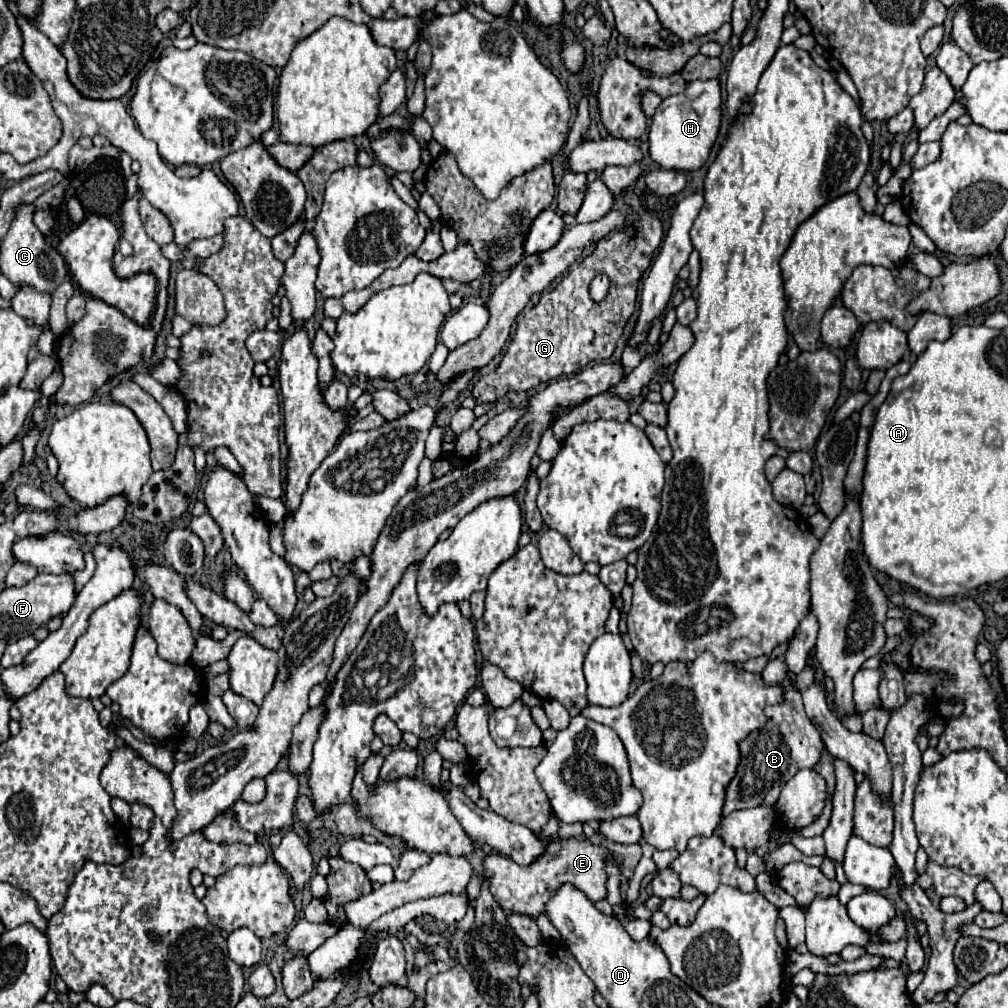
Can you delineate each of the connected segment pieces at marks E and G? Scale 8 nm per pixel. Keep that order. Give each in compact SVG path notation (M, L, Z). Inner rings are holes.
M573 838L573 840L549 842L541 858L531 866L519 866L501 854L487 854L483 860L483 880L489 882L489 890L493 898L507 914L517 912L527 916L539 916L545 914L545 904L551 896L551 890L561 886L563 882L571 882L573 886L583 890L591 902L603 900L607 896L607 888L605 888L607 874L603 870L607 858L611 858L611 854L589 840L579 842Z
M625 194L625 204L637 212L637 222L631 228L611 232L599 240L591 256L573 268L553 290L541 294L541 300L519 320L517 332L511 338L501 364L475 382L473 396L477 400L495 402L509 390L527 392L541 382L569 376L571 372L585 368L589 362L601 362L613 354L629 316L635 312L639 278L651 264L663 238L661 222L641 208L637 194ZM597 274L607 274L611 280L609 294L599 304L589 298L589 284Z

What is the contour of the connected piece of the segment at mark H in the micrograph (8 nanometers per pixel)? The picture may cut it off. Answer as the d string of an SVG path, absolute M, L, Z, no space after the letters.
M717 78L693 80L683 94L665 98L651 118L649 154L667 170L699 170L717 140L721 126L721 86Z

